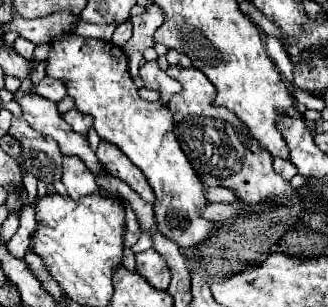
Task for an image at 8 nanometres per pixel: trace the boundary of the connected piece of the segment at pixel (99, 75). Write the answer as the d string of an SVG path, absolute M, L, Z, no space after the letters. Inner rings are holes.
M69 35L61 41L51 43L51 51L49 51L49 59L47 59L47 75L53 79L59 79L65 83L67 95L75 101L75 109L81 113L89 113L93 117L93 127L99 133L99 137L103 141L109 141L113 145L117 145L147 177L149 185L155 191L155 219L157 219L157 229L171 237L179 247L193 247L199 241L205 241L209 237L209 233L213 233L215 225L201 219L201 209L207 205L205 197L203 197L203 183L197 177L197 173L193 171L193 167L189 165L185 153L179 147L179 141L173 133L173 115L169 111L167 105L163 105L161 101L145 101L139 97L137 87L129 75L127 69L127 55L123 53L121 47L109 43L109 41L99 41L99 39L85 39L79 35Z

